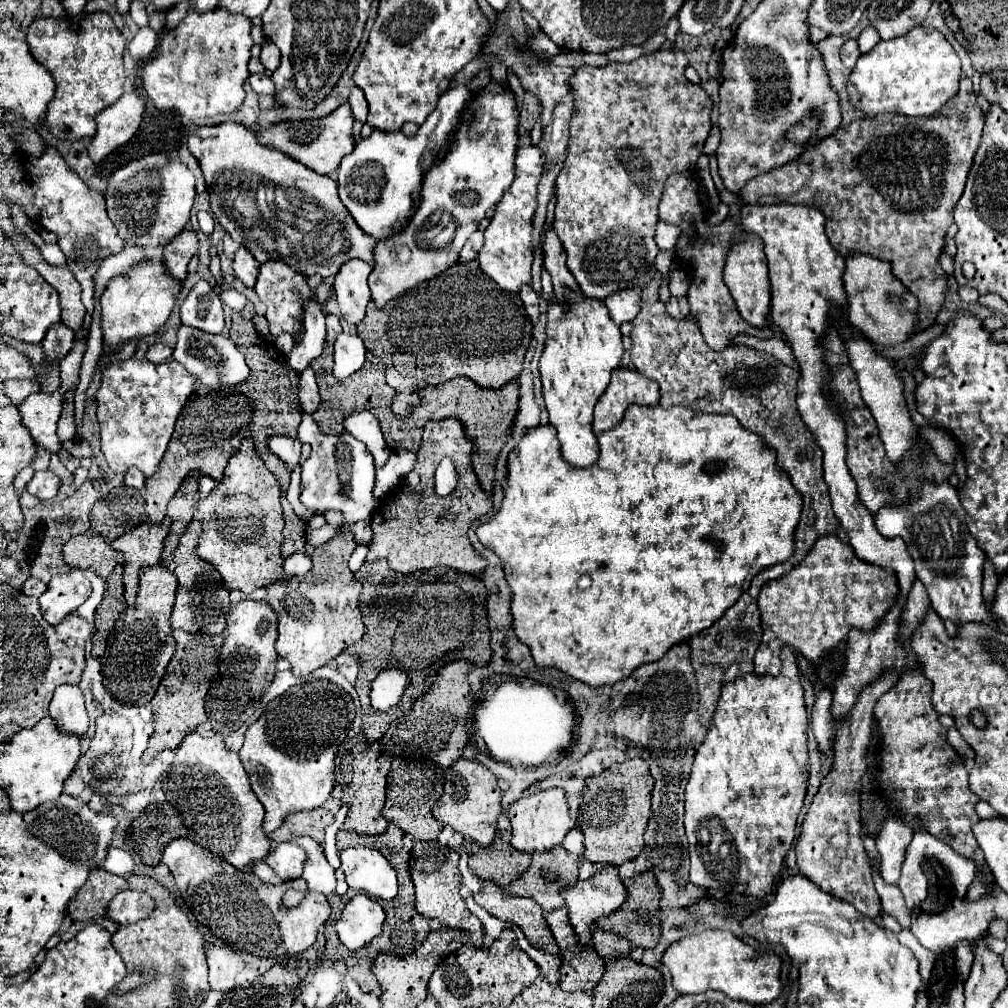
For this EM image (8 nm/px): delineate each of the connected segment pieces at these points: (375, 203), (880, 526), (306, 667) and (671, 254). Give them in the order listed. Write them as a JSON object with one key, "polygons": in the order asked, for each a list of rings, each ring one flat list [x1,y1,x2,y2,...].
{"polygons":[[[459,83,441,95,435,111,419,127,415,137,405,137,401,131,395,133,373,131,367,139,357,141,353,153,341,159,339,179,337,179,339,197,353,215,353,219,357,221,357,225,367,235,375,237,377,241,383,241,389,239,393,233,401,231,409,223,409,217,417,203,417,193,421,189,421,179,425,171,431,167,435,155,443,153,449,141,449,133,455,131,453,125,459,123,461,111,465,109,465,103,469,99,471,99,469,85]],[[925,479,921,483,921,495,917,499,909,499,909,503,901,505,881,507,875,515,875,527,881,535,899,535,905,539,907,551,915,561,917,579,925,585,931,607,943,619,949,635,955,635,957,625,967,621,995,623,995,619,987,613,987,605,981,595,985,553,971,537,965,521,965,509,959,501,957,489,949,485,949,481,935,483]],[[339,533,325,545,315,549,313,568,305,575,290,581,271,583,267,589,267,601,277,615,279,639,275,649,279,657,291,663,295,677,305,677,325,665,331,657,359,641,365,633,361,613,357,609,357,597,362,584,353,577,347,561,357,547,353,533]],[[659,251,659,255,655,257,655,265,657,265,657,271,659,273,667,273,671,269,671,263,675,261,675,251]]]}

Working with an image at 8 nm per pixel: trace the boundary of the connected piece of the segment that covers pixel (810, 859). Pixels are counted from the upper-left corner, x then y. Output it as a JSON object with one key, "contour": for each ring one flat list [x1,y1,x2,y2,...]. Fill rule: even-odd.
{"contour":[[883,675,879,681,865,687,857,707,853,707,853,717,839,727,835,745,833,745,833,765,823,777,819,791,815,793,809,811,805,813,801,835,797,839,797,867,799,871,819,885,825,893,831,893,839,899,849,901,857,907,859,913,869,919,877,919,883,915,881,899,873,887,873,877,869,863,865,861,863,847,863,823,861,823,861,779,867,773,867,755,871,741,871,725,873,725,873,707,877,699,893,687,897,675]]}

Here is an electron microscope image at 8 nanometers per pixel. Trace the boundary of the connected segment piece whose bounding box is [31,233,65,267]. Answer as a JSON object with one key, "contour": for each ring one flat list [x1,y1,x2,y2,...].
{"contour":[[33,233,31,239,37,243,37,247,41,249,43,259,45,259,49,265,57,265,57,267,59,267,59,265,65,265,65,255,63,255,63,251,59,249,59,245,45,245,37,233]]}

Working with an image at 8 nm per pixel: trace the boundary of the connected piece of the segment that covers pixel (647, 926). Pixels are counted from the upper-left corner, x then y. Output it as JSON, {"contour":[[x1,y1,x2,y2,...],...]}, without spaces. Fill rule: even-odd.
{"contour":[[643,871,633,879,623,881,627,887,627,899,625,903,613,911,609,917,603,917,597,921,597,927,617,933,625,939,631,941,631,945,641,947,641,949,655,949,655,945,661,941,661,933,663,933,663,919,665,915,659,909,659,901,661,901,661,889,657,887,655,875,653,871]]}

